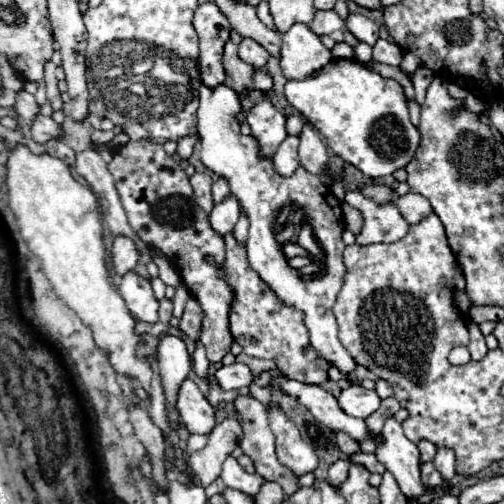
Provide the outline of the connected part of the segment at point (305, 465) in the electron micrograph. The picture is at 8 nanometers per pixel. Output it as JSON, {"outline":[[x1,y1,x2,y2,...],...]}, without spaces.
{"outline":[[274,404,268,408,268,414,270,414,270,428,276,436,278,460,286,468,290,468,296,476,314,472,318,468,318,456,308,444,304,444,298,428]]}

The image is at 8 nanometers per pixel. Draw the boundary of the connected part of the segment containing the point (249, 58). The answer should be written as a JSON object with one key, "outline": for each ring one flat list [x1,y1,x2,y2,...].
{"outline":[[242,38,242,42,238,44,238,52,240,52,240,58,256,68,262,68,266,66,266,60,268,60,268,50,264,46,260,46,256,40,250,40,250,38]]}

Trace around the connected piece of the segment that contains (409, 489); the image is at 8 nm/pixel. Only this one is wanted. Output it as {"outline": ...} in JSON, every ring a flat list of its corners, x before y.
{"outline":[[388,418,380,436,382,444,376,446,376,458,392,472,400,490,408,498,426,494,426,486,420,482,420,452,416,444,404,436,402,424]]}

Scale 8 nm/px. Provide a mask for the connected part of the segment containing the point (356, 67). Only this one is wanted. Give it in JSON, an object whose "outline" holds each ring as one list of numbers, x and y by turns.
{"outline":[[332,60,312,78,286,82,284,96,324,136,332,152,336,152,340,158,356,166,364,176,372,180,388,176,398,168,404,168,412,160,420,144,418,128,412,126,408,116,408,102,402,92,402,86,392,78,382,78,380,74,368,70,358,60]]}

